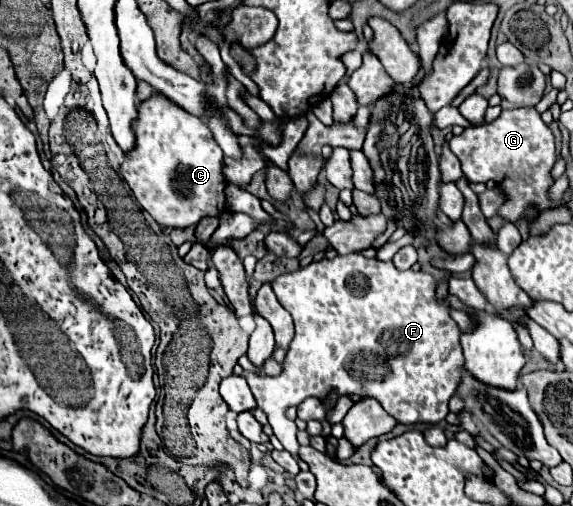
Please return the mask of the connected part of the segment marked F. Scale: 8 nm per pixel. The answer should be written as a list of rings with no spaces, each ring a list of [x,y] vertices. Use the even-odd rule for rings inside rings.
[[[337,255],[333,259],[313,261],[309,267],[295,273],[281,275],[273,281],[273,291],[279,303],[291,313],[295,323],[295,337],[289,345],[283,373],[279,377],[265,377],[249,373],[247,381],[255,395],[257,407],[269,417],[273,435],[285,450],[297,455],[300,444],[298,428],[286,416],[287,407],[299,405],[307,397],[323,399],[329,389],[345,389],[345,393],[375,397],[397,423],[439,423],[447,417],[447,403],[461,381],[463,353],[459,345],[459,327],[449,317],[449,307],[471,309],[453,295],[435,301],[435,279],[422,271],[397,271],[391,261],[367,259],[363,255]]]

